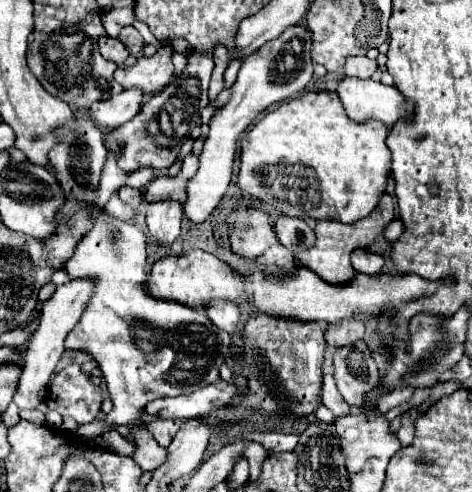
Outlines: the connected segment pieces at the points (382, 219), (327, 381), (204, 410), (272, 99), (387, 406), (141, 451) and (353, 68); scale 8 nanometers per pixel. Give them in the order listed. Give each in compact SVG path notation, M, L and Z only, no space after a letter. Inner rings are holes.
M384 193L380 203L376 205L376 209L368 215L368 219L360 219L356 223L350 223L350 225L344 225L340 221L318 221L318 225L314 229L316 231L316 247L312 247L308 251L302 251L302 255L298 255L298 261L304 267L318 273L328 283L347 283L355 275L355 270L350 261L350 253L354 249L370 247L378 237L382 237L384 227L394 217L396 217L394 201L392 201L392 197L388 193Z
M326 373L326 375L324 375L324 381L322 381L322 401L324 401L324 405L326 405L336 417L350 411L348 403L344 403L340 391L336 389L334 377L332 377L330 373Z
M218 379L216 383L202 387L192 395L158 397L148 403L148 413L156 419L190 419L192 415L208 415L232 399L236 393L234 383Z
M292 25L288 27L280 37L264 43L254 55L248 55L242 61L242 67L238 71L238 79L234 83L234 91L230 101L210 119L210 133L208 139L204 141L204 149L200 153L200 167L198 173L190 179L188 183L188 199L184 205L186 217L192 223L204 221L220 203L224 197L230 175L232 175L232 163L234 163L234 151L236 151L236 141L240 139L240 133L256 119L258 113L268 109L270 105L298 95L306 83L312 77L312 59L310 59L310 45L312 45L312 33L302 27L302 25ZM292 57L296 61L296 69L284 77L284 65L280 67L280 61Z
M402 387L402 389L395 389L392 392L381 397L376 406L377 413L387 413L390 409L401 405L408 401L414 392L413 387Z
M144 429L134 431L132 437L136 439L136 447L138 447L136 453L134 453L136 463L138 463L144 471L154 471L154 469L158 469L160 463L164 463L164 459L166 459L166 449L160 447L160 445L154 441L154 437L152 437L148 431L144 431Z
M348 57L344 65L344 75L368 79L378 71L378 63L368 57Z

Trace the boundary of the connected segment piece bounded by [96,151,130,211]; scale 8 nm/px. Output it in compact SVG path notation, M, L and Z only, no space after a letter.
M108 151L108 157L106 157L106 163L102 167L102 173L100 173L100 185L96 189L96 195L98 195L98 201L96 201L96 211L99 207L104 207L108 203L108 199L112 195L118 193L118 189L122 185L126 185L126 179L130 177L128 171L120 169L118 167L118 161L120 161L120 153L114 153L114 151Z

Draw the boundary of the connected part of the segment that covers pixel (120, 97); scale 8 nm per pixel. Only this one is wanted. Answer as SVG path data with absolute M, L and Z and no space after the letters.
M124 89L122 93L114 95L108 101L94 103L88 113L98 127L116 129L128 123L140 111L140 105L142 105L142 91Z

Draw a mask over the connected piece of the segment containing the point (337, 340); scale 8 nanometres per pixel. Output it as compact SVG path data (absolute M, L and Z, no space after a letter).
M344 321L344 323L336 323L326 329L326 343L330 347L340 347L340 345L360 341L362 335L364 335L364 323Z

